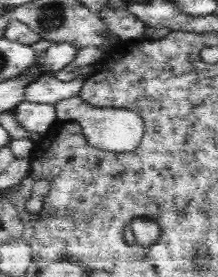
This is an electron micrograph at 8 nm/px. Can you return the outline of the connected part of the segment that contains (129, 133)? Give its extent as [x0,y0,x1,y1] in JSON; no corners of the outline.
[55,92,145,153]

